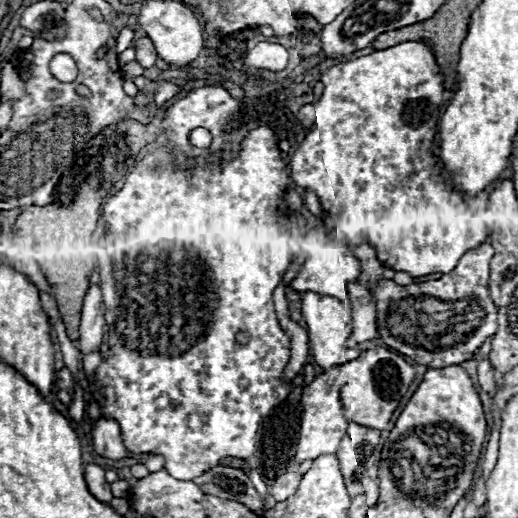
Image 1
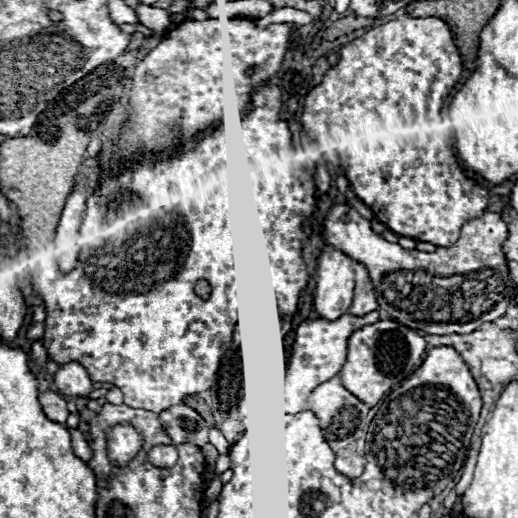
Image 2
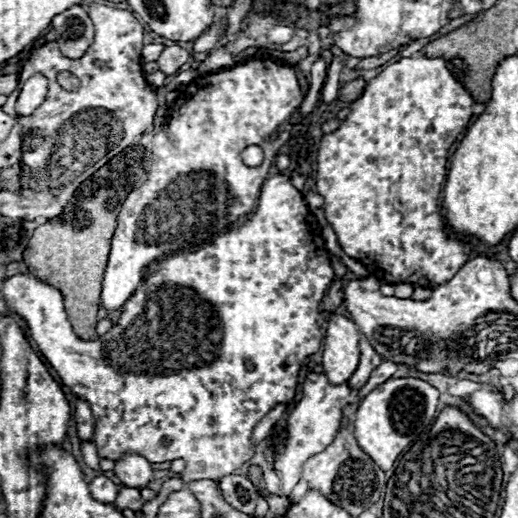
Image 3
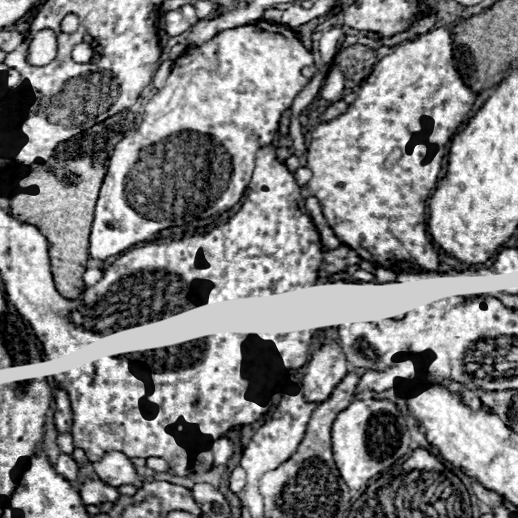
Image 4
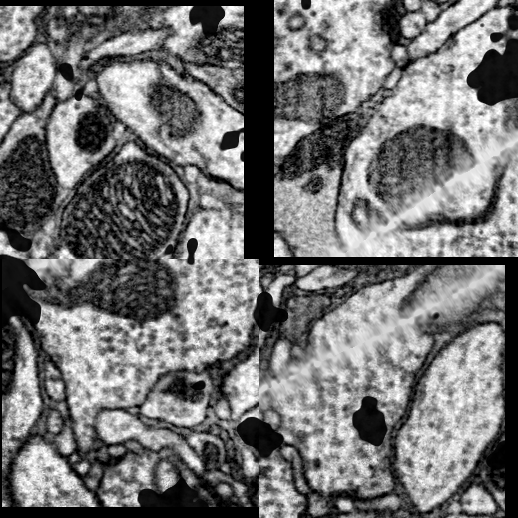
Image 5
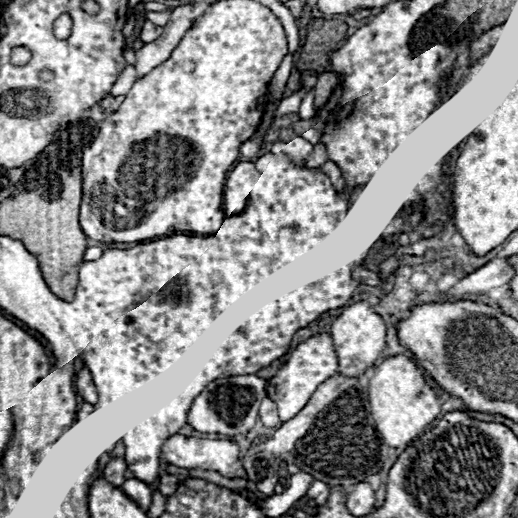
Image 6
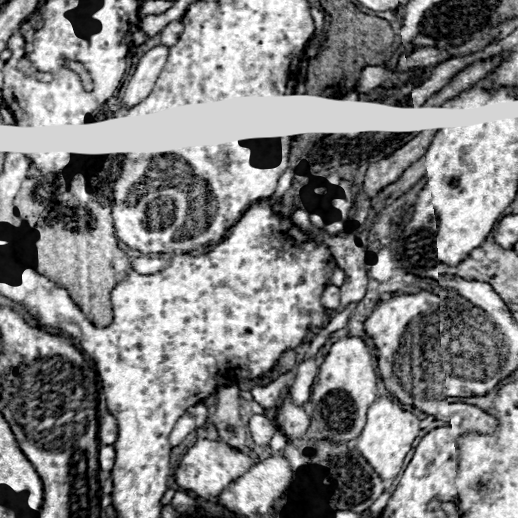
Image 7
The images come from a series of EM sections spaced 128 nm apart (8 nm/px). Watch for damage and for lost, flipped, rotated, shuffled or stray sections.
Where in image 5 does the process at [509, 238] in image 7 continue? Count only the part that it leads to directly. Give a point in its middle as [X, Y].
[131, 43]

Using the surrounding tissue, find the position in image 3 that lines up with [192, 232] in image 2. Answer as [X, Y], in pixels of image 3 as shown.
[221, 301]

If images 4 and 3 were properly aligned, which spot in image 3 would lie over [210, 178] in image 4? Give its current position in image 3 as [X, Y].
[220, 208]

